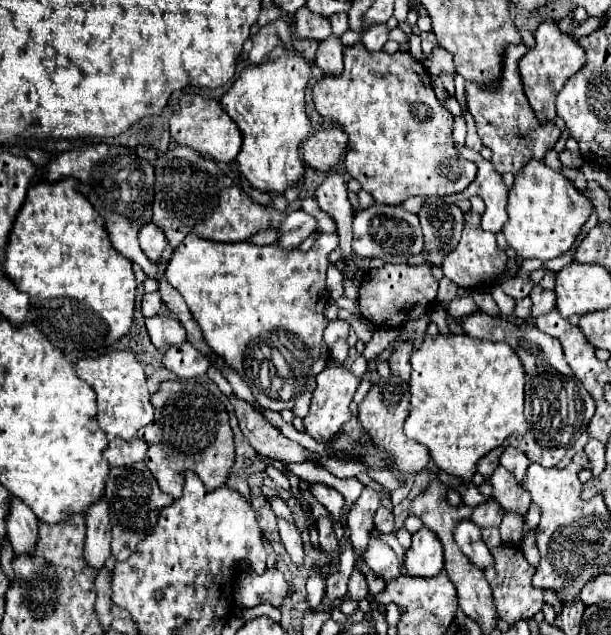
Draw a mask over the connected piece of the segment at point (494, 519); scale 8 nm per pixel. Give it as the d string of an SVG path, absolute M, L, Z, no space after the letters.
M488 499L486 503L474 507L474 511L470 515L470 521L474 525L478 525L480 529L484 529L484 527L500 527L502 517L504 517L504 513L502 513L500 505L494 499Z

